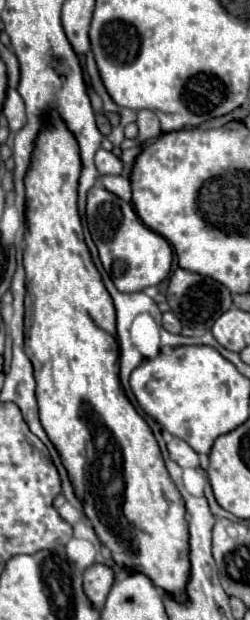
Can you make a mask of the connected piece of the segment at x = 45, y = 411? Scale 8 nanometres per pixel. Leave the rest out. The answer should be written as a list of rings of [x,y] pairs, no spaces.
[[[58,121],[58,127],[48,125],[48,129],[42,129],[38,139],[36,139],[36,149],[32,155],[32,167],[26,175],[26,223],[28,227],[25,233],[26,251],[24,251],[24,269],[26,269],[26,295],[24,299],[25,316],[24,316],[24,333],[25,333],[25,352],[29,357],[33,369],[34,377],[36,377],[36,399],[38,399],[38,409],[40,409],[40,421],[42,427],[48,435],[48,439],[52,441],[52,445],[56,447],[56,451],[60,451],[60,459],[68,471],[68,477],[72,479],[72,487],[76,491],[76,497],[80,499],[84,513],[90,521],[90,525],[94,527],[98,539],[102,541],[102,545],[106,549],[110,549],[112,559],[116,561],[116,565],[124,567],[126,571],[136,571],[136,573],[144,573],[156,587],[160,587],[162,591],[166,591],[168,595],[172,595],[172,599],[184,603],[186,601],[186,591],[184,587],[188,585],[188,571],[190,571],[190,559],[188,559],[188,523],[184,517],[184,499],[182,495],[176,491],[176,485],[172,483],[166,467],[164,467],[164,459],[160,453],[160,447],[148,427],[148,423],[136,413],[136,409],[132,407],[132,403],[128,401],[128,397],[124,395],[124,389],[120,385],[118,379],[118,357],[120,357],[120,349],[118,349],[118,339],[116,339],[116,311],[112,305],[112,297],[108,295],[102,277],[98,273],[98,269],[92,263],[90,251],[84,243],[82,237],[82,223],[80,223],[80,215],[78,215],[78,195],[76,195],[76,187],[78,187],[78,177],[80,177],[80,151],[78,151],[78,143],[74,139],[74,135],[66,129],[66,125],[62,121]]]

